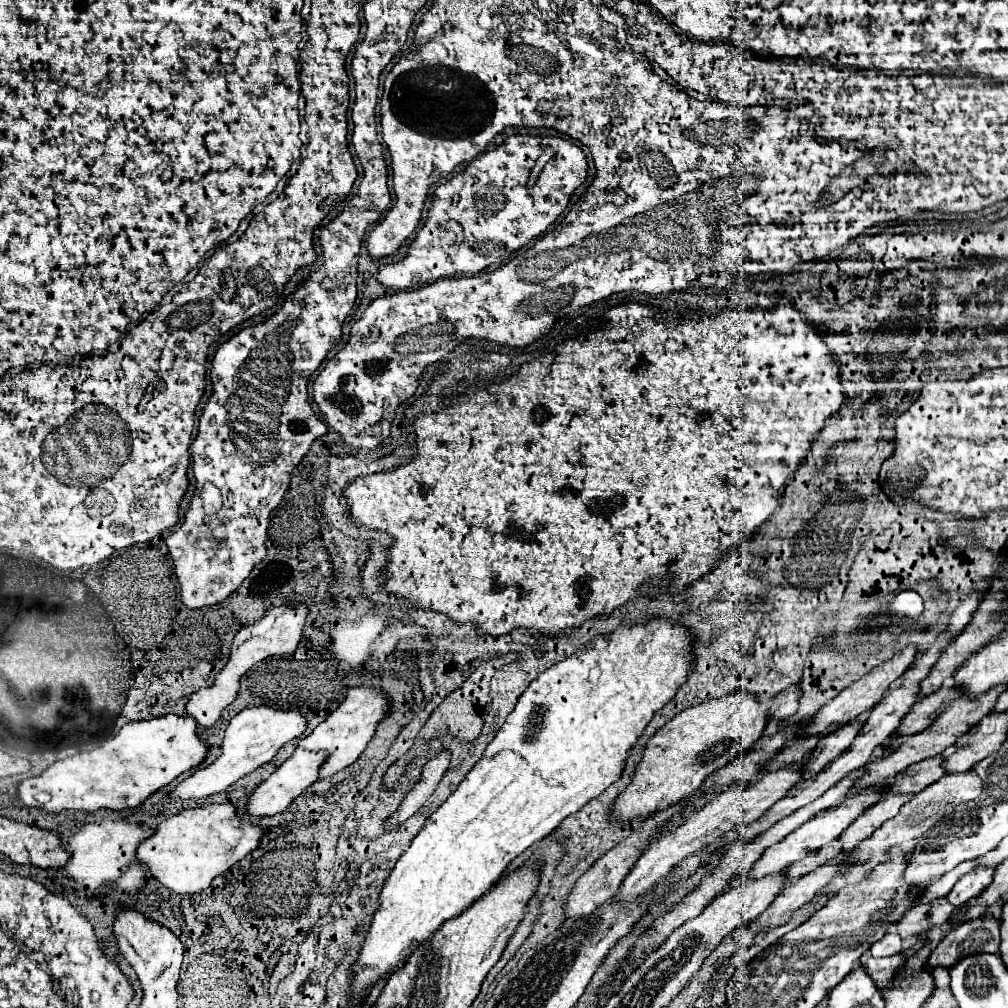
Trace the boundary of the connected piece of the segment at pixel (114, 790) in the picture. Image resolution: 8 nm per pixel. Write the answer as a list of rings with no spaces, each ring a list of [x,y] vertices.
[[[162,715],[150,721],[130,721],[100,747],[58,759],[40,775],[20,781],[16,785],[16,799],[26,807],[54,813],[60,809],[138,807],[150,793],[196,767],[206,757],[206,751],[208,745],[198,739],[196,723],[188,717]]]

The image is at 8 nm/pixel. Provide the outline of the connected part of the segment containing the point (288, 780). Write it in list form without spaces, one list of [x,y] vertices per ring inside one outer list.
[[[296,749],[292,757],[288,757],[266,781],[262,781],[258,787],[254,787],[254,791],[248,797],[246,803],[246,815],[250,817],[264,817],[264,815],[276,815],[280,811],[284,811],[294,797],[298,797],[310,783],[314,783],[318,779],[318,767],[322,765],[322,759],[326,759],[326,755],[314,753],[314,751],[306,751],[306,749]]]

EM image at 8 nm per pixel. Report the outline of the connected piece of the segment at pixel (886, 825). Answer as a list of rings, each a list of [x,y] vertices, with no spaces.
[[[972,771],[958,773],[958,775],[944,775],[942,779],[938,779],[936,783],[928,785],[924,791],[914,795],[912,801],[904,803],[896,817],[884,821],[882,827],[878,827],[868,839],[860,841],[852,851],[842,851],[846,857],[846,867],[856,867],[856,865],[862,865],[874,857],[884,857],[884,855],[888,855],[890,847],[894,847],[896,843],[922,837],[934,823],[938,823],[942,817],[950,815],[956,805],[974,801],[974,799],[978,799],[980,793],[982,793],[982,781]]]

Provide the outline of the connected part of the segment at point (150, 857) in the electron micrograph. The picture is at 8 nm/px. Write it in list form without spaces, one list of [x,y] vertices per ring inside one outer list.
[[[210,803],[184,809],[162,821],[156,827],[156,833],[138,845],[136,857],[166,889],[174,893],[198,893],[206,889],[216,875],[224,873],[256,849],[260,837],[262,829],[238,819],[236,809],[230,803]]]

